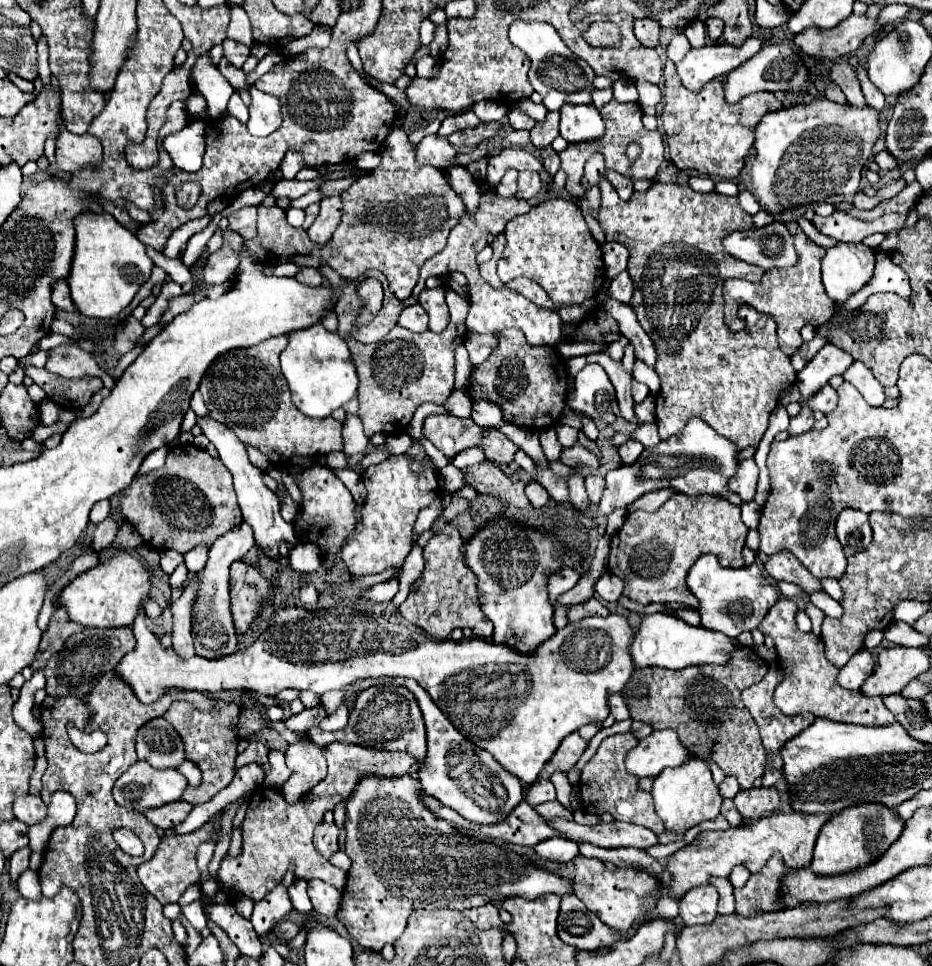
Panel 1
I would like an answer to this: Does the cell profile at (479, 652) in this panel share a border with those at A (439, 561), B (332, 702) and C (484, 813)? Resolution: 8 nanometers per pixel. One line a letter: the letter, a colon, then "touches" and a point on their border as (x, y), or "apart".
A: touches (429, 636)
B: touches (333, 689)
C: touches (444, 715)

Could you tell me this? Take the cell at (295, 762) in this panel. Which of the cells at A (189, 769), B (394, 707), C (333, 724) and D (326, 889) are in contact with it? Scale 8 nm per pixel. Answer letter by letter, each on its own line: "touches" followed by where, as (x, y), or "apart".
A: apart
B: touches (315, 743)
C: apart
D: apart

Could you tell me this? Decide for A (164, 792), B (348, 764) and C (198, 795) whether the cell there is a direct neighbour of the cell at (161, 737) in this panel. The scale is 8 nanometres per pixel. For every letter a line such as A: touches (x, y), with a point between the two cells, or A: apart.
A: touches (156, 767)
B: apart
C: touches (179, 736)

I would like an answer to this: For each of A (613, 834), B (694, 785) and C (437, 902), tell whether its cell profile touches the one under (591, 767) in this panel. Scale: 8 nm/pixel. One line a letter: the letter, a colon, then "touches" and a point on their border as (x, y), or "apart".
A: touches (638, 824)
B: touches (656, 812)
C: apart

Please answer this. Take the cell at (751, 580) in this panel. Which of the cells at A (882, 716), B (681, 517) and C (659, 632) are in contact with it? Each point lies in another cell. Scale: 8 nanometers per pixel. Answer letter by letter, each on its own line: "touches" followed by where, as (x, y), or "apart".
A: touches (768, 611)
B: touches (692, 565)
C: touches (719, 631)

